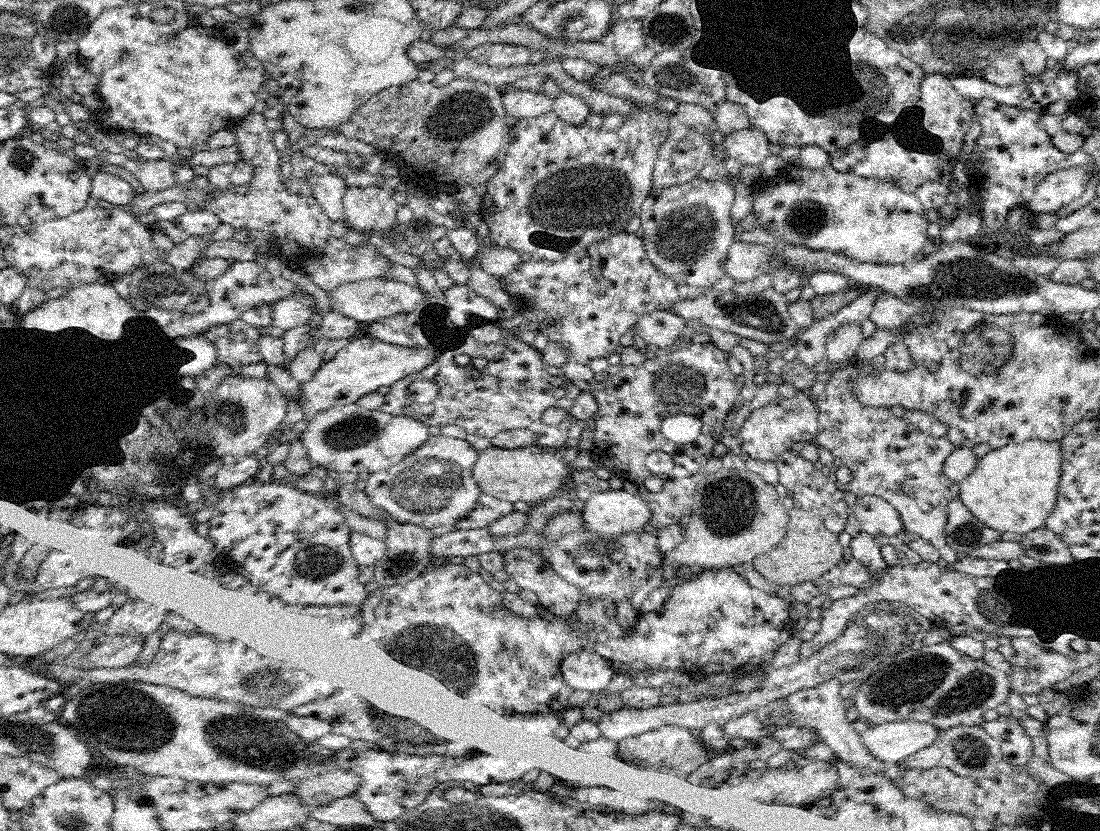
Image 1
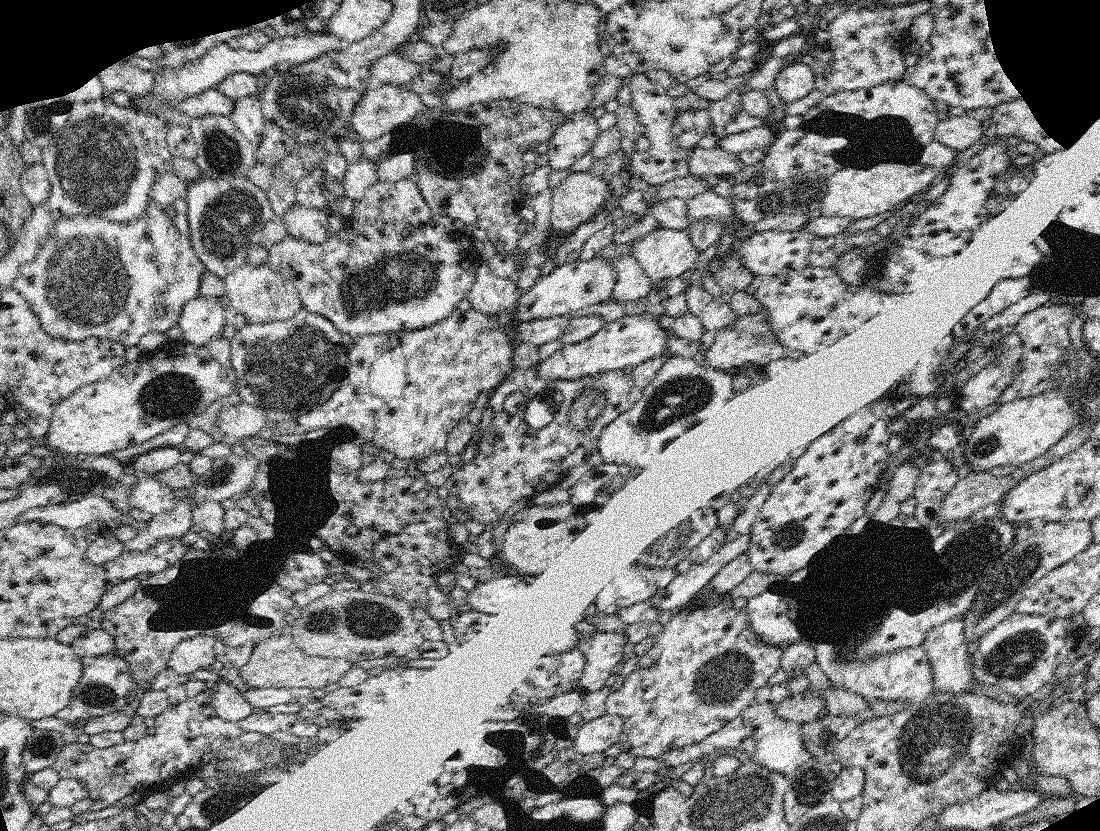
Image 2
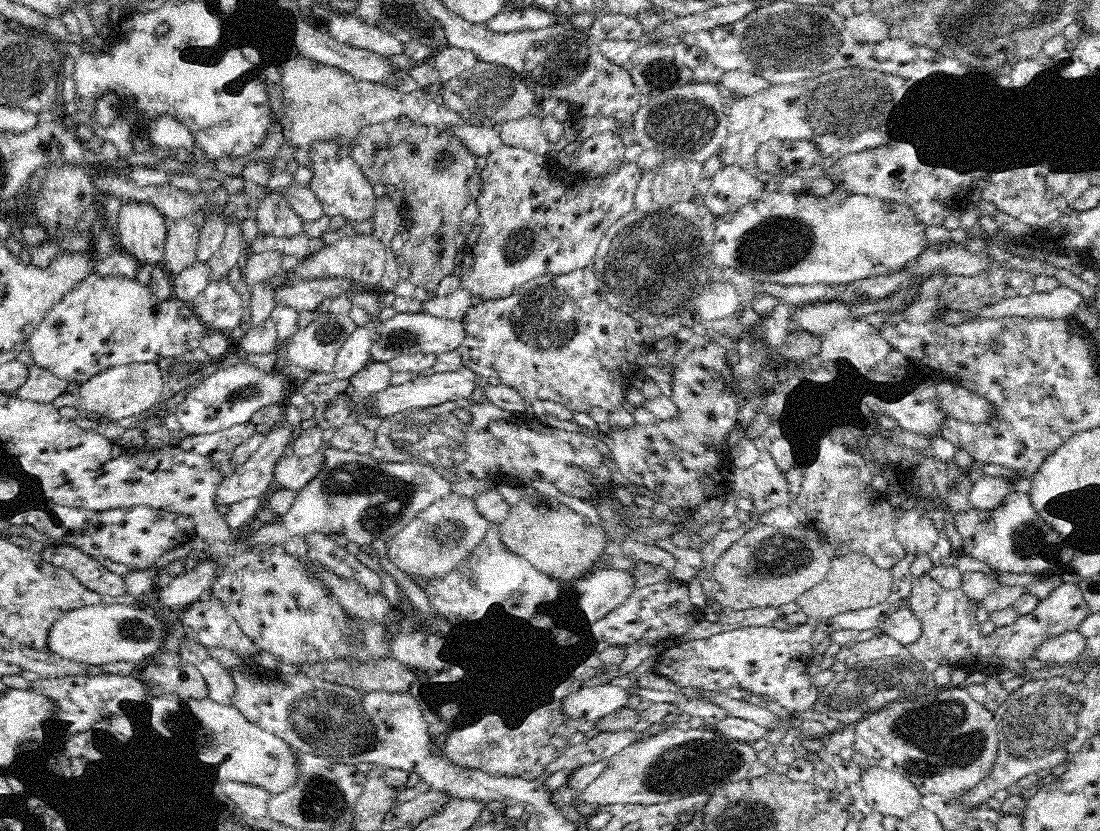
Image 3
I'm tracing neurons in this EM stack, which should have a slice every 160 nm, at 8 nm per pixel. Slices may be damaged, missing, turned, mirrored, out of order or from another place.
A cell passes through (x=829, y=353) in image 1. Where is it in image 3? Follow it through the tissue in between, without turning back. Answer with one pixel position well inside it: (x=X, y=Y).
(x=851, y=351)

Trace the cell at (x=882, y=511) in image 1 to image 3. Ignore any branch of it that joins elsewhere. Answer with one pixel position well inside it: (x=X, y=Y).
(x=917, y=532)

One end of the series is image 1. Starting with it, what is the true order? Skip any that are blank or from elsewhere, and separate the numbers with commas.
1, 2, 3

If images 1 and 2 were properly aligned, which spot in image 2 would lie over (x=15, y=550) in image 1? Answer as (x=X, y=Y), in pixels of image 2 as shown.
(x=1034, y=349)

